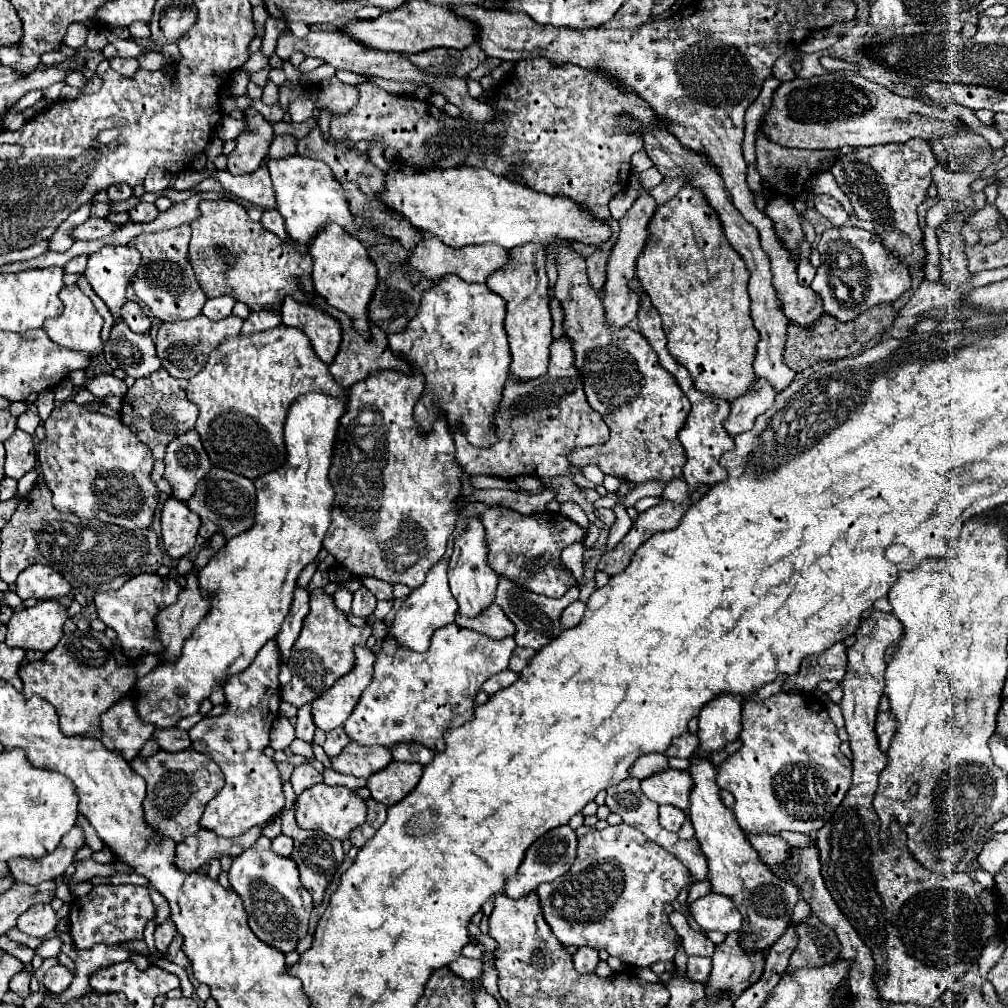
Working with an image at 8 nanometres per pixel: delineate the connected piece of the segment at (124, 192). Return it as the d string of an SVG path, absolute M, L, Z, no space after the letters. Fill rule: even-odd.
M116 185L116 187L108 189L108 195L110 195L110 201L112 201L112 203L126 201L126 199L132 197L132 187L120 187L120 185Z

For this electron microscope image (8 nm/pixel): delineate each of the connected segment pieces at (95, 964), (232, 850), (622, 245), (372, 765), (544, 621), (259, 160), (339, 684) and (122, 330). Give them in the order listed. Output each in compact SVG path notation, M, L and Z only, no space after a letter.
M130 941L130 943L122 943L122 945L102 945L100 943L90 949L78 949L76 945L62 945L62 951L76 963L76 979L64 993L60 993L60 999L68 1001L68 999L78 997L92 989L88 983L88 975L92 971L118 963L118 961L126 961L130 951L148 955L148 945L144 941Z
M252 827L252 831L246 831L236 839L220 839L212 835L212 831L200 829L196 835L176 845L176 865L184 871L198 871L200 867L208 865L208 861L214 857L220 859L222 855L232 855L232 857L240 855L260 835L262 835L262 827Z
M640 191L640 195L642 197L638 197L636 203L628 209L628 213L620 219L620 237L618 237L614 249L612 249L610 259L608 259L608 279L606 279L606 285L604 285L602 305L604 305L606 321L614 327L628 325L636 317L636 311L638 311L638 297L636 297L634 291L628 289L628 281L634 277L636 259L646 245L646 235L648 235L646 227L648 227L648 221L652 219L654 209L656 209L654 197L650 197L646 191Z
M348 743L344 751L330 759L332 769L344 775L368 779L372 773L384 769L392 761L392 753L386 747L360 747L360 743Z
M498 577L498 587L496 587L496 599L494 603L500 605L504 609L504 613L508 615L508 619L516 625L516 643L520 647L532 647L532 649L542 649L544 645L548 645L558 633L564 631L564 627L560 627L560 615L562 611L574 603L578 599L578 587L572 587L564 597L558 599L550 599L546 595L536 595L516 583L512 583L512 579L504 579Z
M252 107L246 109L248 127L236 139L236 149L228 155L228 171L232 175L248 175L254 173L264 163L264 155L268 155L270 141L274 139L272 125L254 111Z
M356 645L354 655L356 661L352 671L344 679L338 679L324 695L320 695L320 699L316 699L316 703L312 703L312 719L322 731L332 731L340 727L354 711L362 691L372 681L372 667L376 661L372 649L368 649L366 645Z
M124 321L112 325L104 357L112 369L122 369L132 377L144 377L160 369L152 337L148 333L134 333Z

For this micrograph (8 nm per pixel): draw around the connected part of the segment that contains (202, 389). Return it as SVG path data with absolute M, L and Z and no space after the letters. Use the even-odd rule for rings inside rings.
M280 325L276 329L260 331L256 335L236 335L232 339L224 339L216 351L208 357L206 367L188 379L186 395L192 403L196 403L200 415L196 419L196 431L202 437L204 449L216 467L224 467L228 471L236 471L248 479L256 479L286 461L286 447L284 447L284 417L290 403L304 393L328 393L340 395L344 389L332 379L328 365L314 355L310 339L298 331L296 327Z

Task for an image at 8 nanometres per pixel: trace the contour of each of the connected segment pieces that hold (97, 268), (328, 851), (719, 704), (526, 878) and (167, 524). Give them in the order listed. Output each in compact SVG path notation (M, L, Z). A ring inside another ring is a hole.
M132 245L102 247L90 255L84 275L112 315L120 315L136 267L140 267L140 251Z
M293 805L290 811L286 811L282 815L282 833L294 839L294 851L292 851L290 857L298 863L298 867L300 867L300 881L312 893L314 905L318 905L322 901L322 895L324 895L324 889L326 889L330 877L334 875L334 871L344 861L344 851L342 851L340 839L324 835L324 831L306 831L306 829L298 827L295 819L295 810L296 808Z
M722 693L708 701L698 715L700 747L696 755L708 757L712 751L720 751L726 743L738 739L742 731L742 695Z
M562 825L562 827L556 827L556 829L548 831L546 835L542 835L540 839L536 839L528 847L526 857L524 857L518 873L506 879L504 893L518 899L518 897L528 895L530 891L534 891L540 883L554 881L556 877L564 875L570 869L570 865L574 863L574 859L576 859L576 847L578 847L578 837L576 837L576 833L574 833L574 829L570 825Z
M174 497L166 499L162 505L160 523L162 523L162 541L170 557L180 559L196 545L200 519L182 501Z

